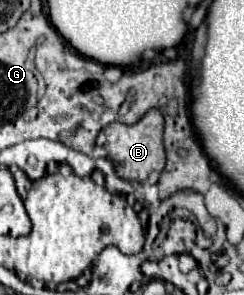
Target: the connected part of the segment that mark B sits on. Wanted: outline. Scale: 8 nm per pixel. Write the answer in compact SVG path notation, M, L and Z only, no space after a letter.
M150 109L138 123L124 125L124 123L110 123L106 129L106 151L108 157L114 163L114 171L118 177L126 181L146 181L152 171L164 169L164 145L162 145L162 133L164 133L164 115L158 109Z

